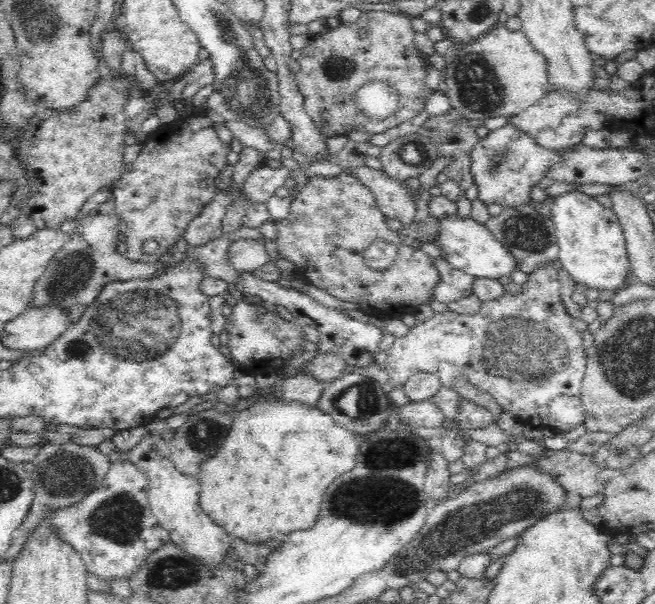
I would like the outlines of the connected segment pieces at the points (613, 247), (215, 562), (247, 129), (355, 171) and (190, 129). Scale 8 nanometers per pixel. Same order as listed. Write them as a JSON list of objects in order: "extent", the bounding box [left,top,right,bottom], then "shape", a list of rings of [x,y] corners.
[{"extent":[551,191,631,290],"shape":[[[577,191],[554,197],[551,220],[556,226],[557,251],[563,270],[572,275],[575,283],[594,290],[624,289],[631,265],[625,246],[625,235],[619,216],[612,208],[604,208],[594,197]]]},{"extent":[126,435,235,568],"shape":[[[158,435],[143,437],[127,453],[126,458],[148,478],[151,511],[160,526],[169,532],[171,542],[208,568],[222,566],[226,554],[233,550],[235,537],[229,535],[202,510],[199,501],[201,485],[198,477],[180,473],[171,459],[168,442]]]},{"extent":[223,120,295,155],"shape":[[[227,120],[223,125],[230,130],[231,135],[236,140],[240,140],[243,146],[251,146],[263,155],[269,150],[282,149],[285,146],[295,150],[291,142],[272,142],[267,135],[266,128],[250,126],[246,121]]]},{"extent":[343,164,417,229],"shape":[[[365,164],[344,168],[343,172],[358,178],[374,193],[376,203],[385,216],[400,220],[402,229],[409,228],[417,213],[416,204],[403,181],[391,179],[383,169],[375,170]]]},{"extent":[112,112,232,263],"shape":[[[203,112],[199,115],[180,116],[176,121],[158,128],[152,139],[146,140],[138,158],[127,164],[126,172],[120,176],[116,185],[112,186],[114,205],[120,222],[126,225],[123,241],[128,247],[123,257],[134,263],[144,263],[148,259],[144,252],[144,242],[153,240],[158,243],[155,258],[168,252],[174,252],[177,241],[184,238],[188,224],[202,212],[202,208],[213,200],[216,194],[216,176],[228,164],[226,157],[232,152],[229,143],[223,142],[213,123]]]}]

